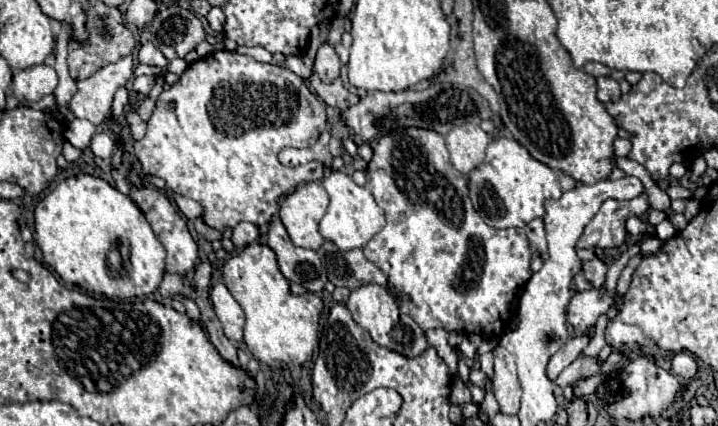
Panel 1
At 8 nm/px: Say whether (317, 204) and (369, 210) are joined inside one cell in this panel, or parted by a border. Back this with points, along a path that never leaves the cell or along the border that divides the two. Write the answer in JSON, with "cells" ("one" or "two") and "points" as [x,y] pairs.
{"cells":"two","points":[[321,182],[321,185],[330,197],[327,212],[319,223],[319,231],[326,240]]}

